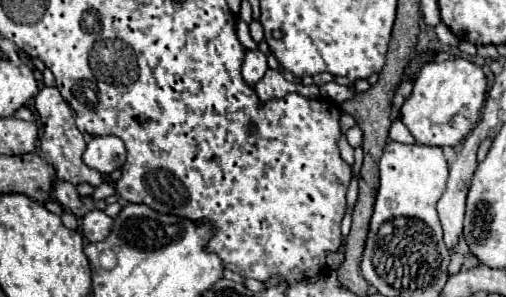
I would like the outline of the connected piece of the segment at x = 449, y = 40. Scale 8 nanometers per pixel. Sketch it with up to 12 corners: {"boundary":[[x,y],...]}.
{"boundary":[[444,22],[436,26],[436,36],[442,44],[456,46],[458,38]]}

